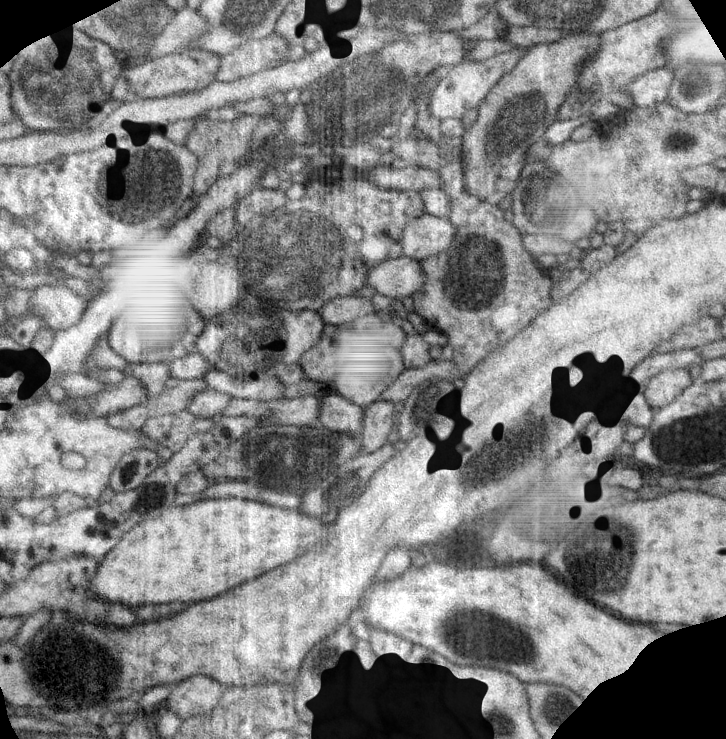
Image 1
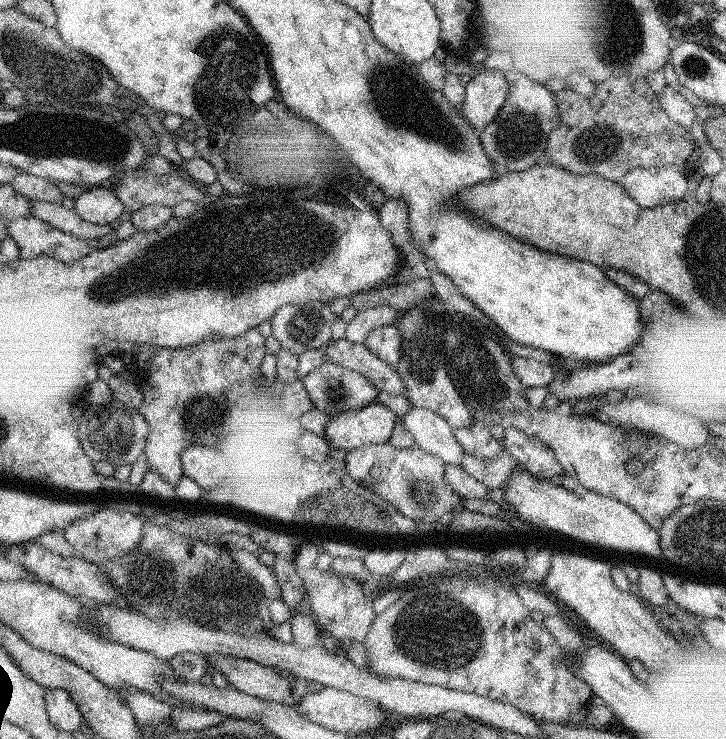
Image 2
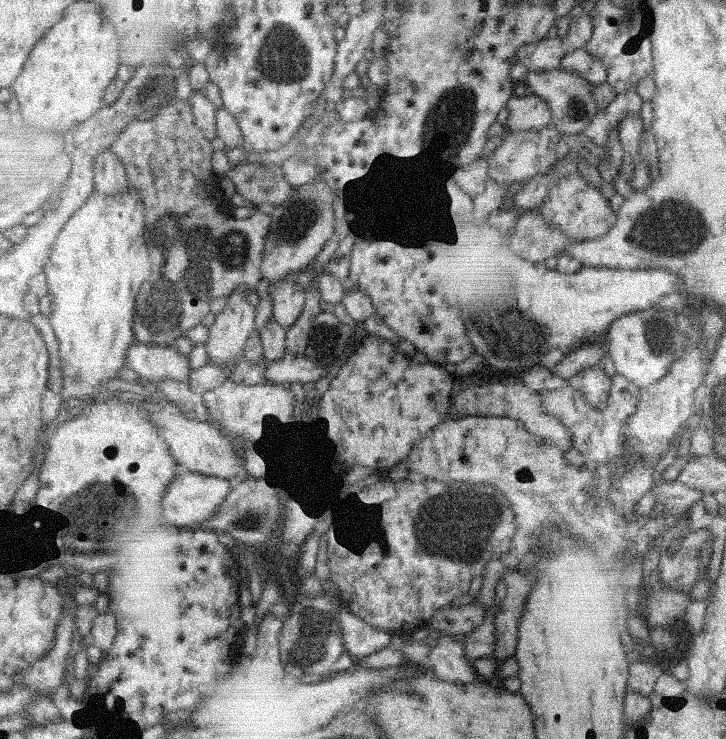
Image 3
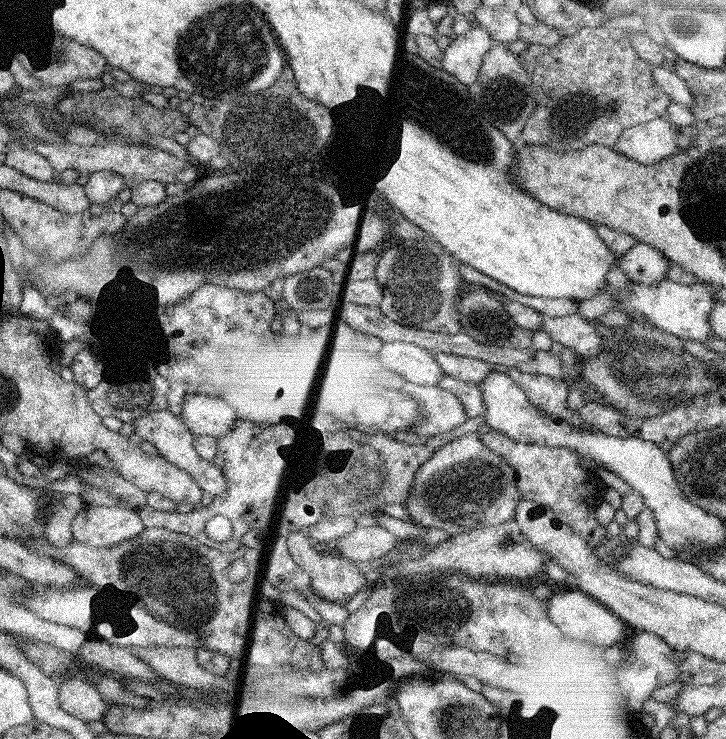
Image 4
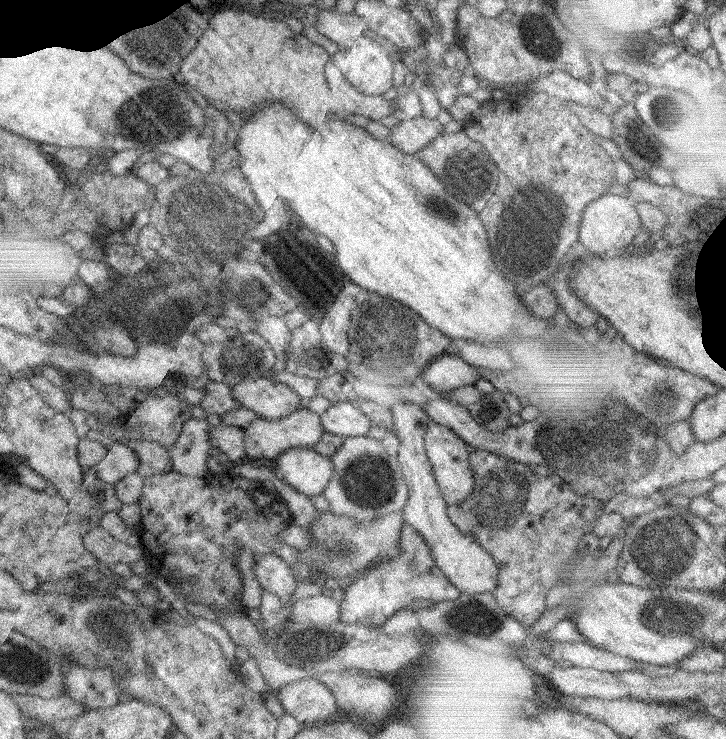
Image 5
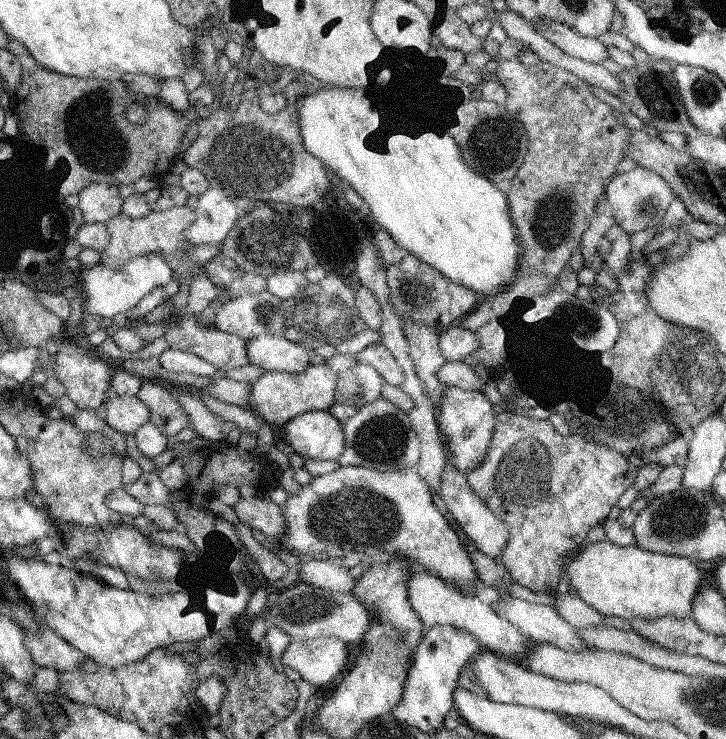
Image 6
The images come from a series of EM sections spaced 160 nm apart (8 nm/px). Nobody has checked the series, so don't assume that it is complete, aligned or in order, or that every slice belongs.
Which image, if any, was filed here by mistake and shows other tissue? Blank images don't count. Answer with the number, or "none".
3

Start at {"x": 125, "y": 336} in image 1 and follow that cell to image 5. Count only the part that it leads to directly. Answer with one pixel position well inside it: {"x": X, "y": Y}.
{"x": 414, "y": 575}

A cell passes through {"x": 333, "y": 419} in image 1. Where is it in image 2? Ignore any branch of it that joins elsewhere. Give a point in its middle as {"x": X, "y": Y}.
{"x": 385, "y": 343}

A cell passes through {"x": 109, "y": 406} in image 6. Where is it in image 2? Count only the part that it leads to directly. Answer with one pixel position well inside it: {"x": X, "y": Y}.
{"x": 209, "y": 466}

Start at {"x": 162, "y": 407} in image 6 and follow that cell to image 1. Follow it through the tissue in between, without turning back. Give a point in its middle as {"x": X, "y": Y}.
{"x": 397, "y": 278}

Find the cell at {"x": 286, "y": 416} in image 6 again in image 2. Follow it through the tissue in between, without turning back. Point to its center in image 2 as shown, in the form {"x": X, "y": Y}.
{"x": 371, "y": 423}

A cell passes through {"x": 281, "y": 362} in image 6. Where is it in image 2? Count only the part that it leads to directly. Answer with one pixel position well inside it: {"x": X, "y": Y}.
{"x": 333, "y": 390}

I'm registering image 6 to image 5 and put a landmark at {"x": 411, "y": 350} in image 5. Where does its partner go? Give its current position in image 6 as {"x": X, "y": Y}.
{"x": 442, "y": 317}

